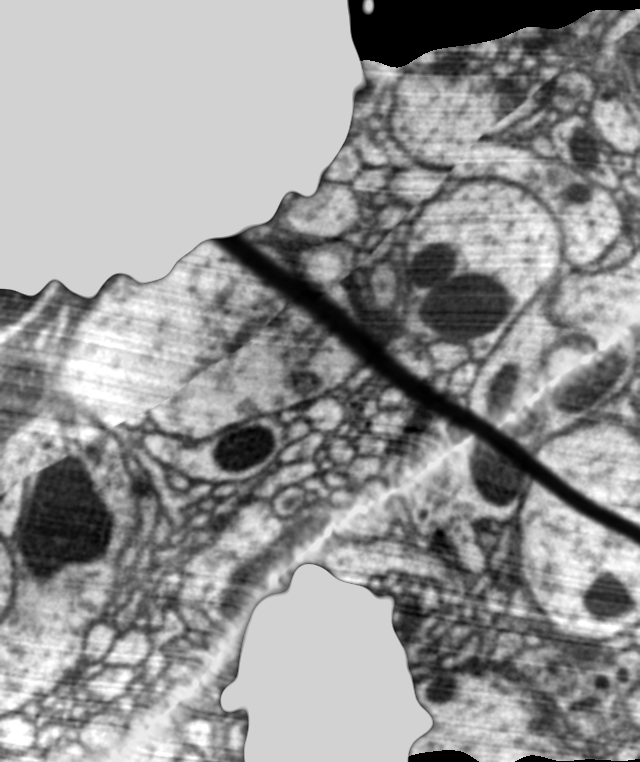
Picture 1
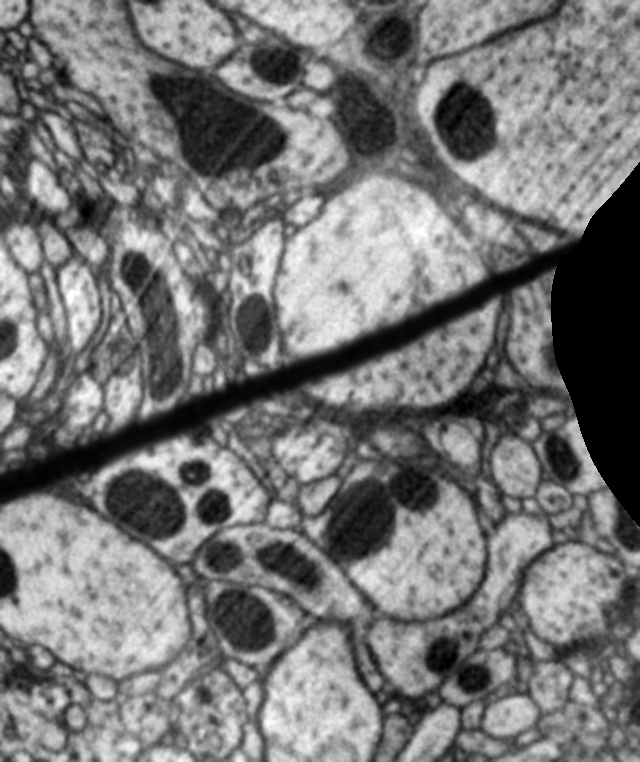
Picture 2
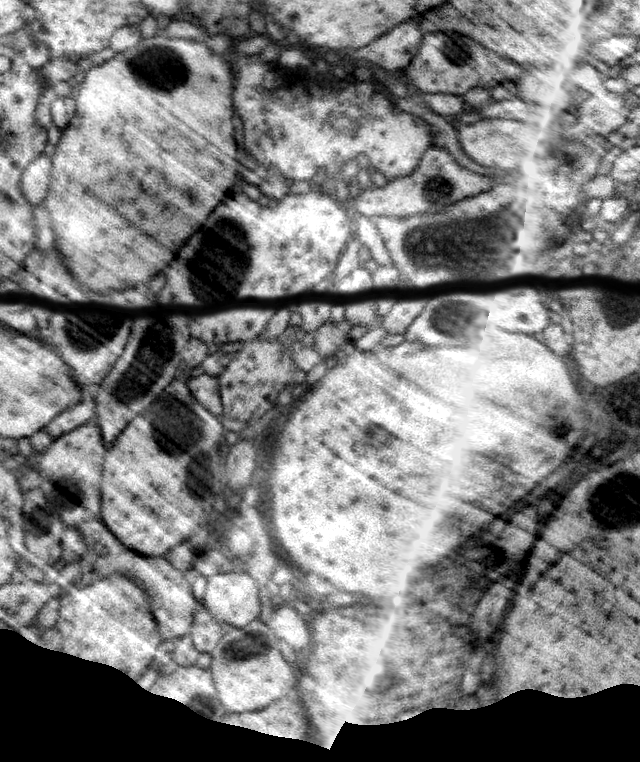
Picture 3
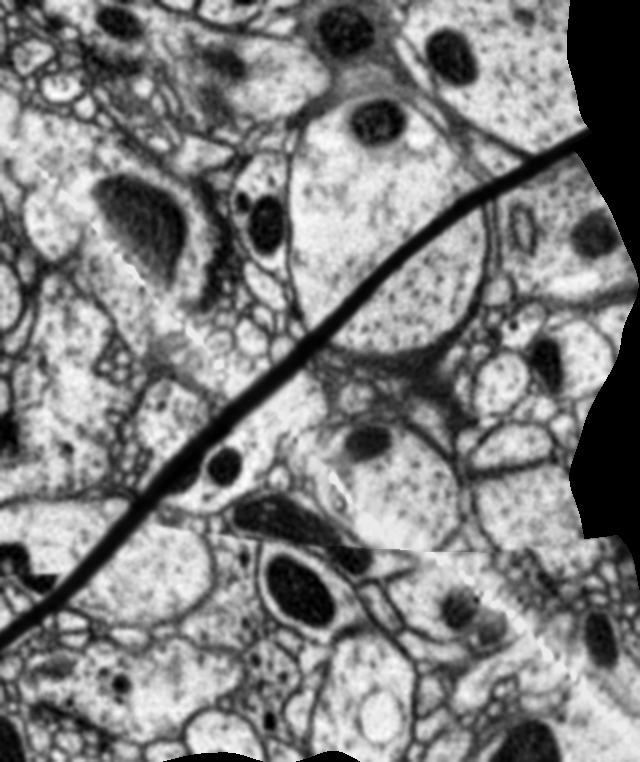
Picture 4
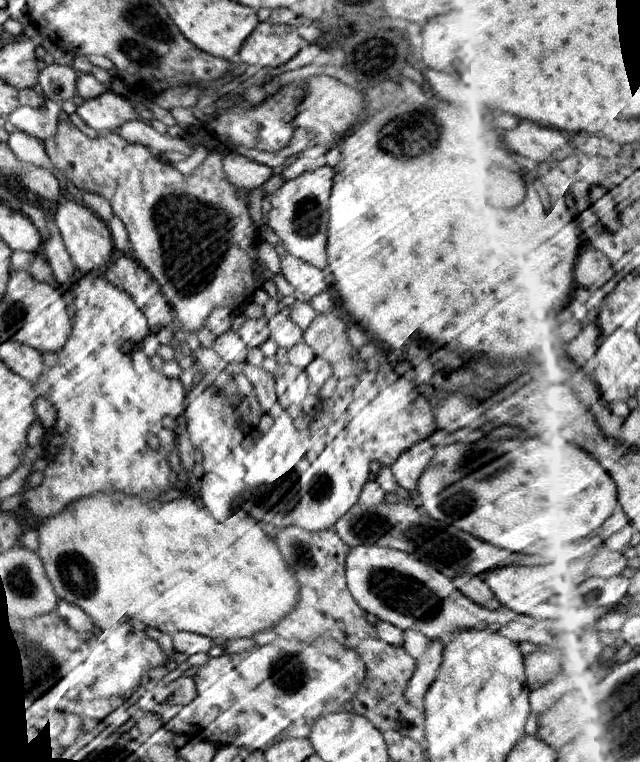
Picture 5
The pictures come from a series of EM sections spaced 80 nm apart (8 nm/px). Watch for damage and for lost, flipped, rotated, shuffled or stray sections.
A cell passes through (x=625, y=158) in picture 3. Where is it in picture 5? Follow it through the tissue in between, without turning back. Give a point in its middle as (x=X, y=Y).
(x=103, y=115)

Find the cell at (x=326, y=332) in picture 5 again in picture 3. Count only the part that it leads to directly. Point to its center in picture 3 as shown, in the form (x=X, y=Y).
(x=327, y=339)

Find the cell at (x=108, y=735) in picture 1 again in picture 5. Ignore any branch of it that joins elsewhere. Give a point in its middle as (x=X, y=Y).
(x=16, y=64)

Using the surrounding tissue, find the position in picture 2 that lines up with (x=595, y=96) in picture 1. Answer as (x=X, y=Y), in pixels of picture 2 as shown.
(x=535, y=703)

